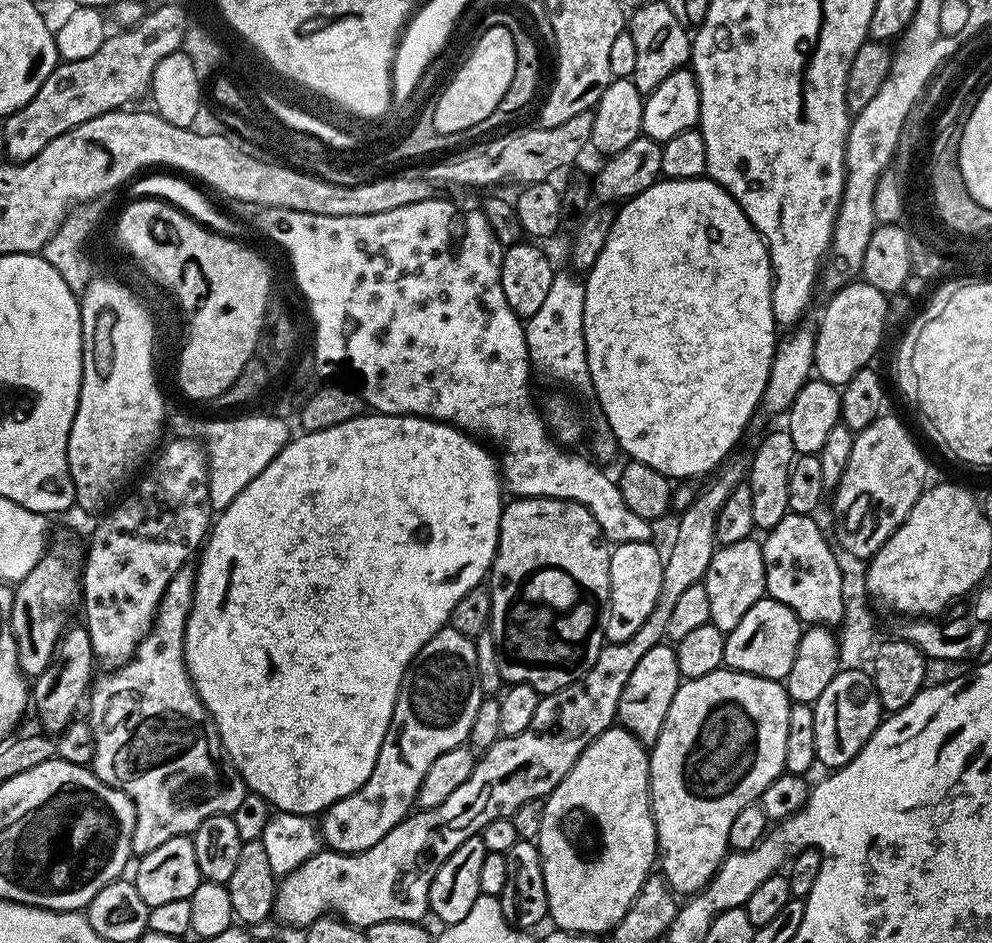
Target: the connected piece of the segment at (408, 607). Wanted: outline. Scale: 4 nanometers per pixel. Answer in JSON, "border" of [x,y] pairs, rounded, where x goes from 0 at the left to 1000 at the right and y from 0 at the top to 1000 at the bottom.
{"border":[[[368,439],[353,448],[333,452],[324,458],[306,458],[299,467],[298,463],[291,466],[290,472],[280,480],[276,490],[272,490],[272,494],[268,494],[268,498],[264,498],[264,503],[260,503],[260,507],[256,507],[256,511],[252,511],[252,515],[248,515],[248,520],[244,520],[244,524],[240,524],[240,528],[236,528],[236,532],[232,532],[232,537],[225,539],[217,548],[200,590],[202,598],[197,599],[196,638],[193,647],[190,648],[185,697],[194,726],[198,729],[198,734],[204,740],[206,748],[210,750],[210,755],[218,767],[218,773],[222,779],[224,791],[230,799],[230,805],[242,818],[242,823],[246,826],[251,841],[262,843],[278,861],[318,866],[320,863],[326,862],[327,858],[333,856],[337,850],[357,842],[357,838],[366,834],[369,825],[373,825],[373,817],[377,817],[377,808],[381,808],[381,795],[385,795],[385,787],[389,783],[391,771],[395,765],[403,724],[407,716],[411,714],[411,707],[415,705],[416,698],[423,692],[429,681],[433,681],[433,677],[438,677],[438,672],[442,672],[444,667],[452,662],[454,651],[458,647],[458,643],[462,643],[463,636],[468,631],[474,630],[474,626],[485,622],[489,618],[490,612],[495,608],[496,594],[500,591],[500,580],[504,569],[504,550],[508,544],[510,526],[506,521],[506,502],[501,485],[497,480],[495,484],[487,473],[489,474],[479,461],[473,460],[467,454],[461,454],[458,450],[448,450],[445,445],[430,445],[428,441]]]}

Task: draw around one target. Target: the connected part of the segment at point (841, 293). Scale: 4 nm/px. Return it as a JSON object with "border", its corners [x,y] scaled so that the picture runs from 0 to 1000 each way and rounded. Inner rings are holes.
{"border":[[[856,299],[838,311],[827,335],[827,344],[822,345],[823,366],[819,381],[822,398],[844,409],[857,405],[865,392],[876,389],[891,361],[896,315],[873,299],[866,300]]]}

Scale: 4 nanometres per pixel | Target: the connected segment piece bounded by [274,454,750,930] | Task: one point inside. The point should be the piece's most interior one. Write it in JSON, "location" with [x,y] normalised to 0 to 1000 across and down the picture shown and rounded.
{"location":[394,934]}

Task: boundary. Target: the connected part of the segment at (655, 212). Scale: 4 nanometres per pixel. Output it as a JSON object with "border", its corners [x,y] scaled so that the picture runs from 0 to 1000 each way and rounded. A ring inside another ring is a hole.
{"border":[[[666,189],[660,195],[656,195],[651,201],[647,201],[642,208],[635,212],[628,213],[626,225],[620,226],[617,243],[611,252],[611,261],[607,261],[607,269],[603,269],[603,274],[599,278],[599,282],[593,285],[591,296],[588,298],[590,305],[590,367],[591,380],[594,384],[594,397],[597,402],[597,416],[601,424],[605,427],[608,444],[613,446],[613,452],[618,458],[618,462],[624,471],[624,478],[631,481],[630,485],[642,488],[643,490],[651,490],[651,494],[659,494],[659,498],[663,498],[668,505],[674,507],[682,507],[681,505],[710,505],[721,502],[739,483],[742,470],[746,467],[746,461],[750,458],[750,453],[758,445],[762,433],[767,432],[770,423],[770,415],[772,414],[772,405],[776,401],[776,388],[778,381],[782,374],[784,364],[784,345],[780,333],[778,332],[778,279],[774,273],[774,263],[770,260],[770,253],[764,248],[762,241],[752,231],[752,227],[744,218],[744,214],[736,207],[727,195],[722,194],[717,189],[707,189],[704,191],[674,191]]]}

